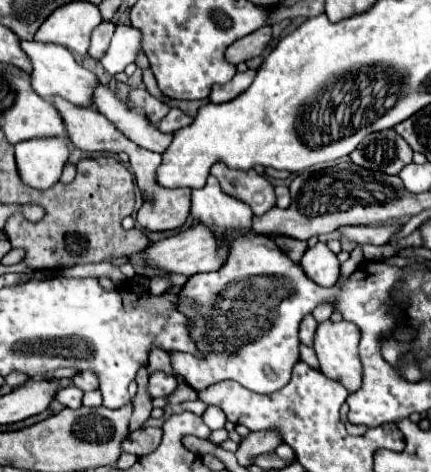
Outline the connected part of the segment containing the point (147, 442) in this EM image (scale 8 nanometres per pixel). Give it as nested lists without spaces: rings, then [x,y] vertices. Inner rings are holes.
[[[139,428],[123,440],[121,450],[129,452],[129,454],[135,454],[135,456],[145,456],[159,446],[161,436],[163,436],[161,428]]]

